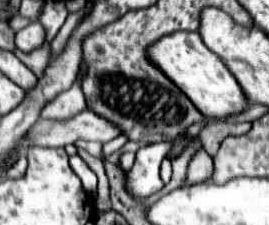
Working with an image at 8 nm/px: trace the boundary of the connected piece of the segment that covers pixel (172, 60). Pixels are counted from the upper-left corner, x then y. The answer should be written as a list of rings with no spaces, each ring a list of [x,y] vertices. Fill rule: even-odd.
[[[178,32],[168,34],[160,42],[154,42],[150,46],[150,60],[194,102],[194,106],[214,118],[226,118],[240,114],[248,108],[248,98],[244,90],[240,88],[234,74],[226,68],[226,64],[220,60],[218,54],[214,54],[206,44],[202,42],[198,32]]]

